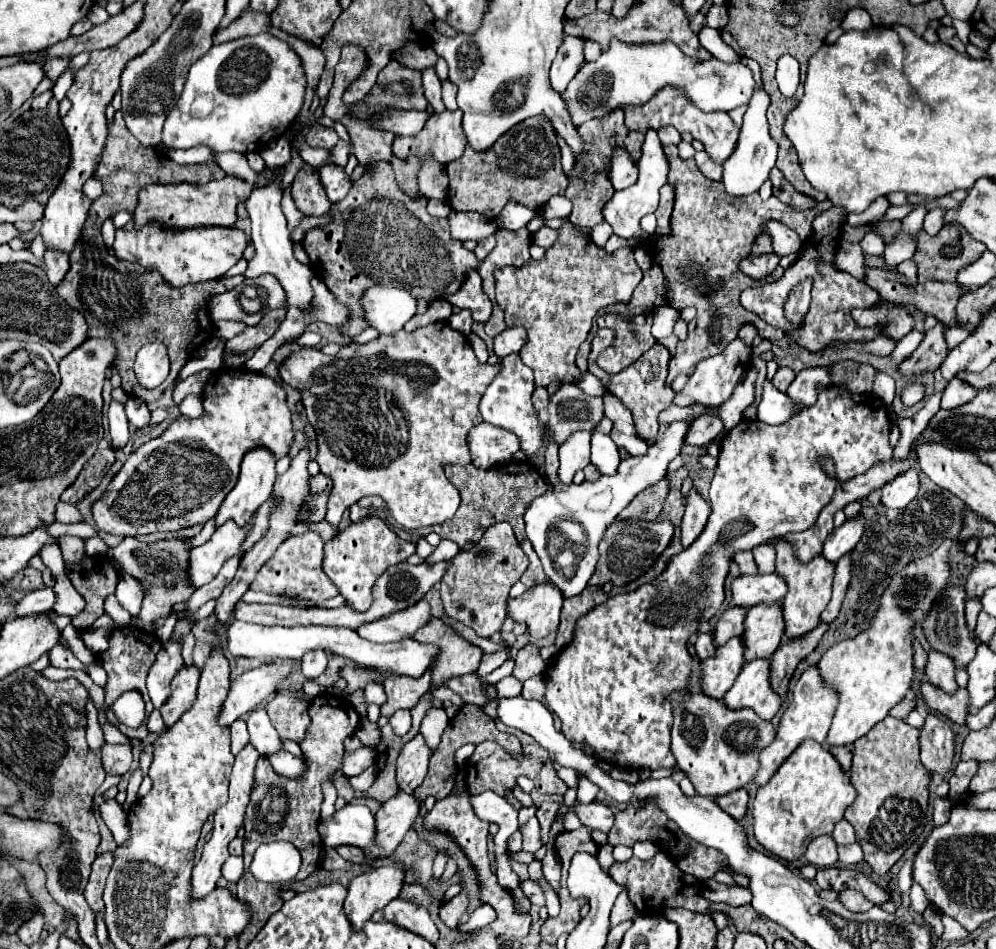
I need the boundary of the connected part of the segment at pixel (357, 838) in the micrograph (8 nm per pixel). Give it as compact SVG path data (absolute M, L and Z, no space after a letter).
M345 805L333 819L323 819L319 823L319 833L325 845L355 845L373 847L375 843L375 817L365 805Z

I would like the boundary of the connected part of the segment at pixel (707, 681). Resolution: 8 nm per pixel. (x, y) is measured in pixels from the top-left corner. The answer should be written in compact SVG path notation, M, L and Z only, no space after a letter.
M739 635L729 639L723 647L717 647L717 653L701 663L703 693L721 699L735 683L743 665L743 637Z

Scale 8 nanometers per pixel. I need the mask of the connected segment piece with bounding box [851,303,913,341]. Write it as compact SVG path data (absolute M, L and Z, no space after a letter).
M879 305L875 309L855 309L851 311L853 319L861 325L861 327L871 327L871 325L885 325L883 335L889 335L893 339L901 339L903 335L907 335L913 329L913 317L899 305Z

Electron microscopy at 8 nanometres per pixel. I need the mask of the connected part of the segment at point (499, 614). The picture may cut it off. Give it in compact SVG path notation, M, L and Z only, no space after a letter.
M507 521L493 523L473 549L459 551L451 559L451 565L441 579L441 599L445 605L445 613L463 621L479 637L491 639L495 633L501 631L501 625L507 617L505 607L509 589L515 581L521 579L527 565L529 559L515 539L511 525Z

